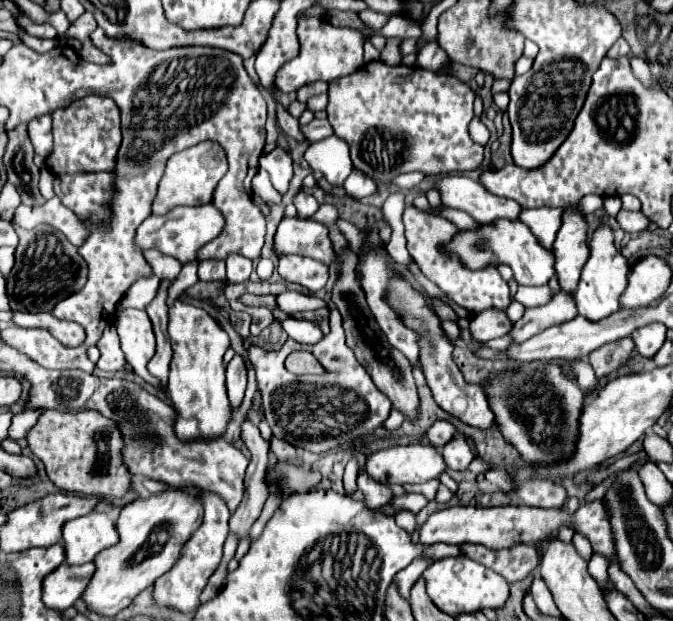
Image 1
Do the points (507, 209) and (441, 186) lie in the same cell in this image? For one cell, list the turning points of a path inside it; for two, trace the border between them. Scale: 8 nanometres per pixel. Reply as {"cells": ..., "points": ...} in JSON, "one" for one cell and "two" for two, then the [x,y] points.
{"cells":"one","points":[[477,191]]}

